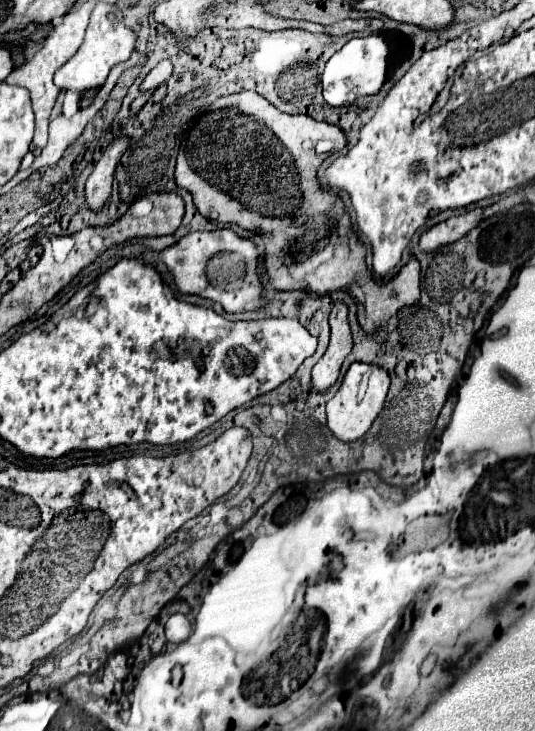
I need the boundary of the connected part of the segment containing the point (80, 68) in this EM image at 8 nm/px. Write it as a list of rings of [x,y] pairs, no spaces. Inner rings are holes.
[[[98,3],[90,15],[90,25],[86,29],[86,37],[84,37],[80,49],[56,71],[54,83],[62,91],[72,89],[72,91],[80,91],[80,93],[86,89],[92,89],[92,87],[100,87],[106,81],[112,65],[122,63],[132,55],[134,45],[136,45],[136,35],[130,29],[126,29],[124,23],[120,23],[120,21],[114,23],[112,3]]]

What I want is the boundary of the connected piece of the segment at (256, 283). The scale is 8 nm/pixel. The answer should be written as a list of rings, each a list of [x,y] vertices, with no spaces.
[[[232,229],[194,231],[164,249],[160,257],[174,275],[174,281],[182,293],[192,293],[222,303],[226,313],[254,311],[266,303],[264,283],[258,275],[260,253],[250,239],[236,235]]]

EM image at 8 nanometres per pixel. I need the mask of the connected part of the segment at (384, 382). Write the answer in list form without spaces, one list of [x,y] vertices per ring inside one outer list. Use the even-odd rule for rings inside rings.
[[[352,363],[344,381],[342,381],[342,387],[338,389],[338,393],[326,405],[328,429],[338,439],[342,439],[346,443],[360,439],[372,427],[374,419],[382,411],[388,387],[390,387],[390,375],[384,367],[368,365],[368,363]]]

